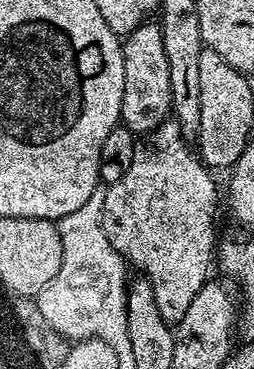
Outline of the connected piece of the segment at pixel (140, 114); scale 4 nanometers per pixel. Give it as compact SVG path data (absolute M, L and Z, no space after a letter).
M145 22L123 37L126 82L122 90L120 124L137 134L153 132L173 115L170 98L170 66L166 62L166 46L162 46L159 23Z

